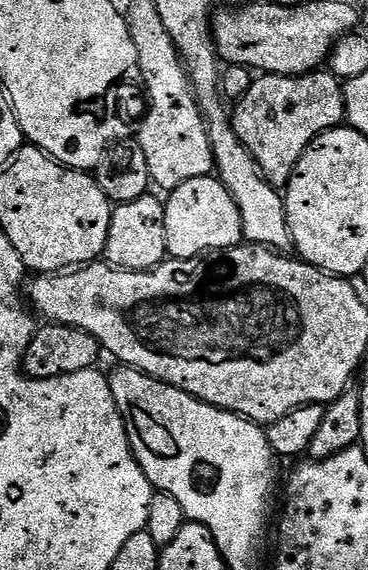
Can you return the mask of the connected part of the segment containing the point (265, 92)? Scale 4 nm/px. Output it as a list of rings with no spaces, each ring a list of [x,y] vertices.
[[[332,71],[303,73],[300,77],[284,77],[274,73],[258,76],[247,95],[243,95],[243,99],[232,106],[231,120],[235,135],[239,135],[243,147],[251,151],[263,176],[273,184],[273,188],[284,190],[289,177],[295,171],[295,163],[299,163],[299,159],[309,150],[309,144],[319,135],[329,129],[338,128],[345,121],[345,90],[342,78]]]

